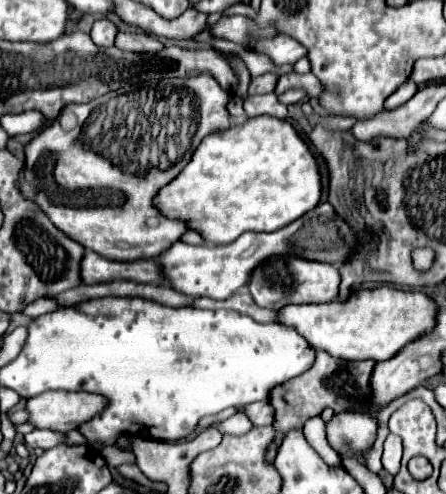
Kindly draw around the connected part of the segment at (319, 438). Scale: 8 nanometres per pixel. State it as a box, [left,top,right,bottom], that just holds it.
[303,417,341,467]

